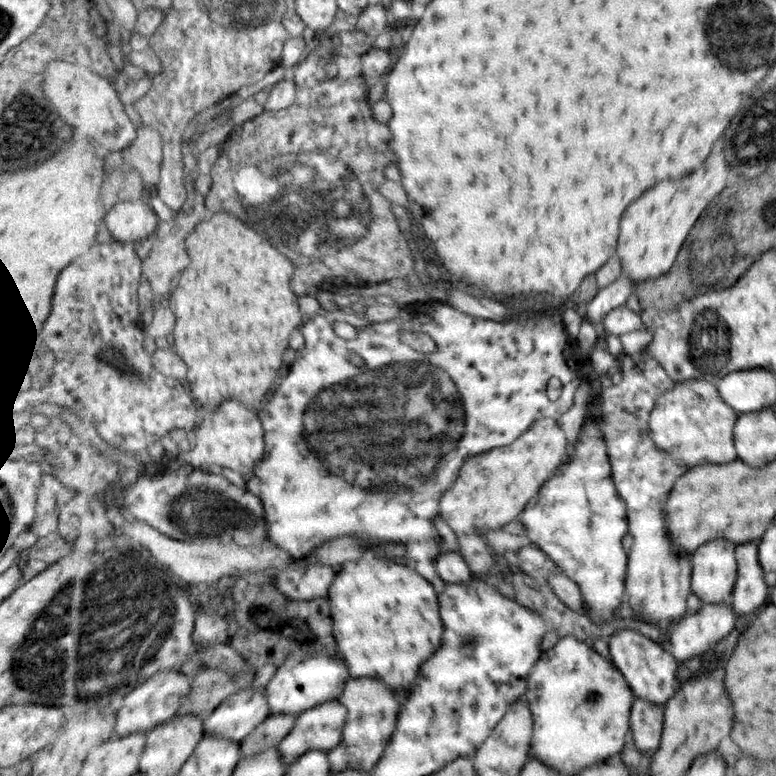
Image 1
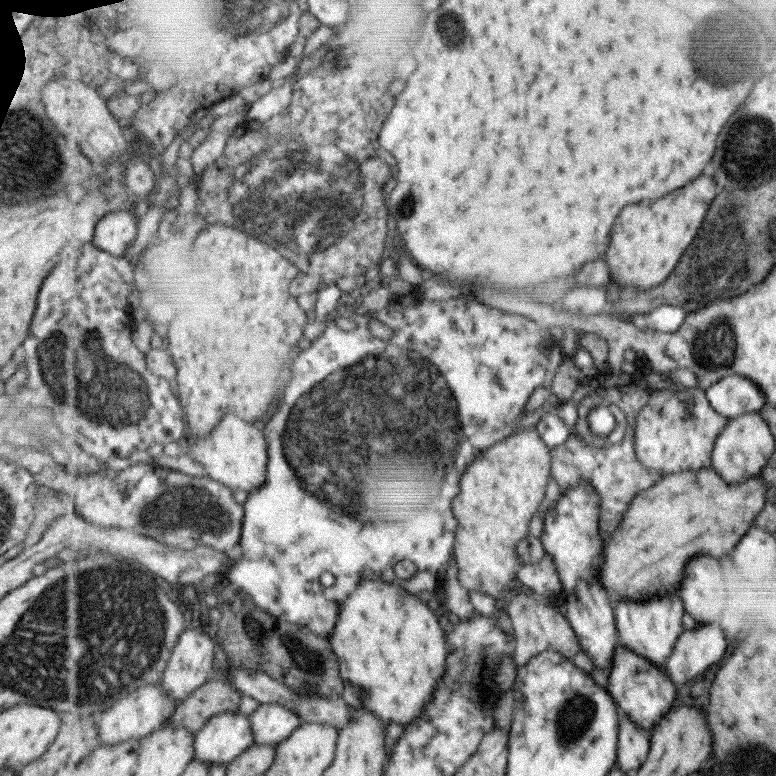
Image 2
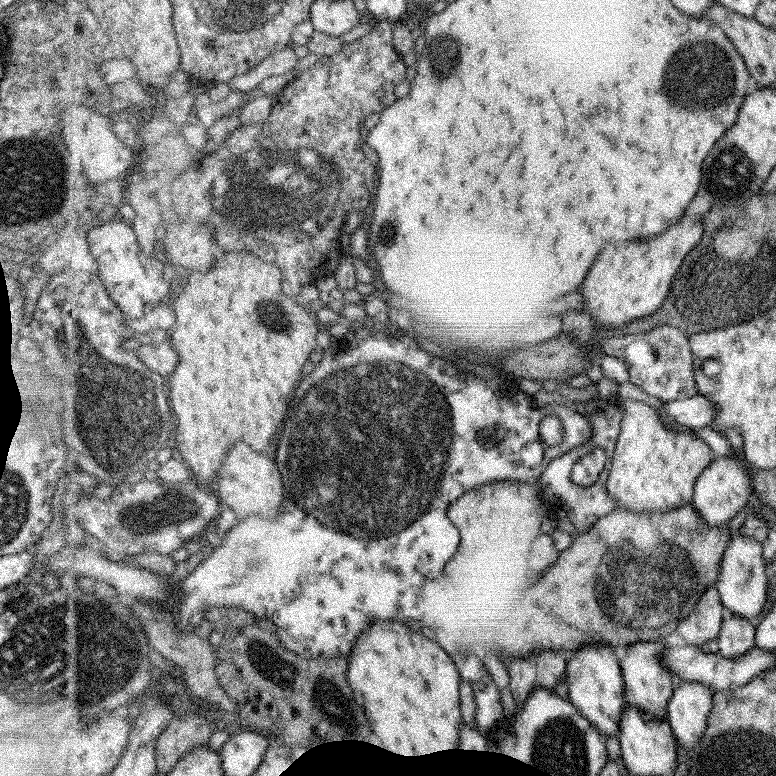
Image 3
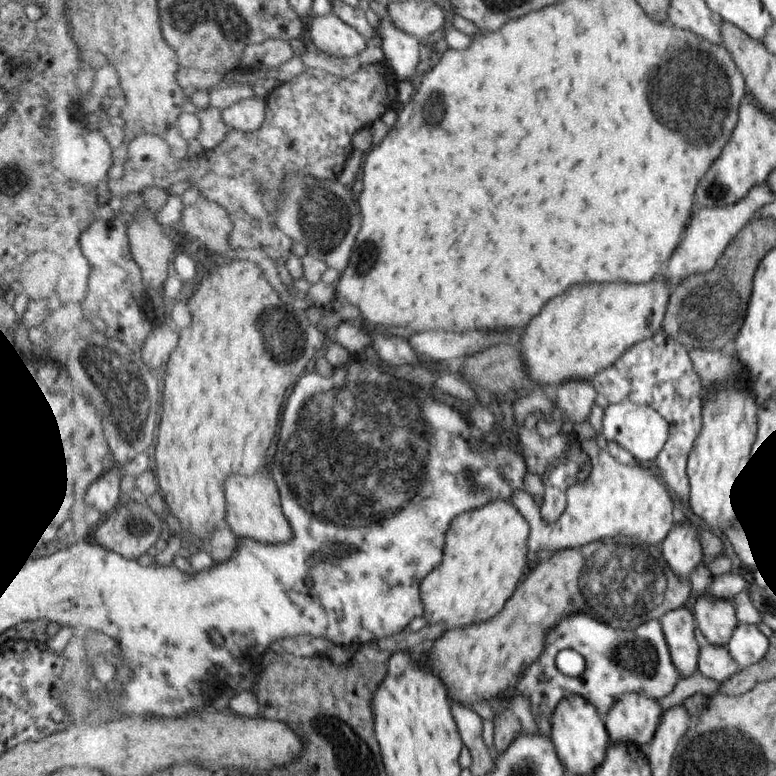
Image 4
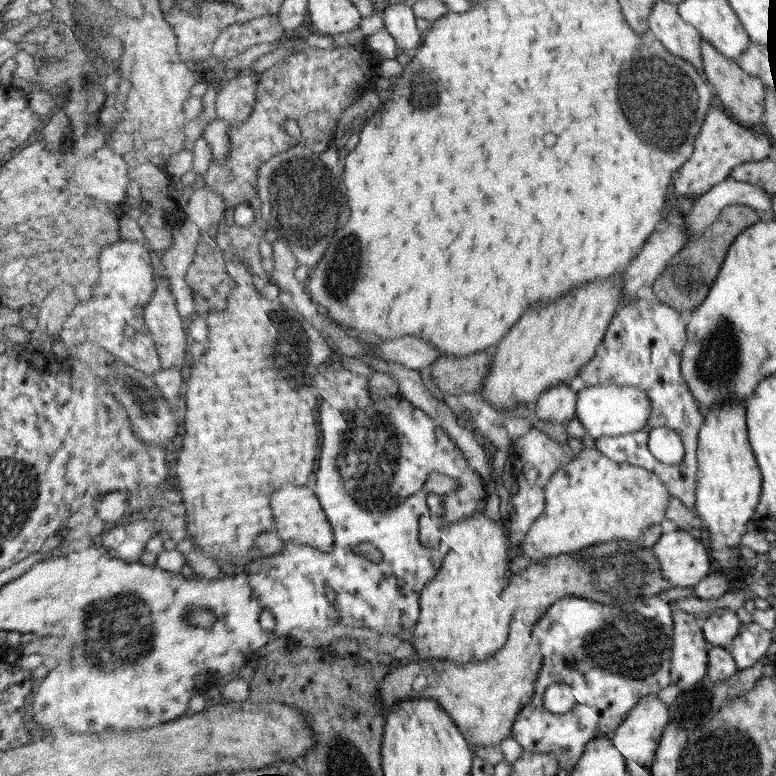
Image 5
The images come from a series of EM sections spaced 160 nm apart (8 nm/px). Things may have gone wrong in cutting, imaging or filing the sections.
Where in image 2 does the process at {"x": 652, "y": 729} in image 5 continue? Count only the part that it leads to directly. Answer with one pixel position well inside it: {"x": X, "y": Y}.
{"x": 652, "y": 628}

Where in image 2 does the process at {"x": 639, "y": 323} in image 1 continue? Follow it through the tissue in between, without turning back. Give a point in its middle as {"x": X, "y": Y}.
{"x": 667, "y": 319}

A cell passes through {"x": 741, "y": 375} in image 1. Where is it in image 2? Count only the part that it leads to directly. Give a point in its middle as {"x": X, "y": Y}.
{"x": 734, "y": 396}

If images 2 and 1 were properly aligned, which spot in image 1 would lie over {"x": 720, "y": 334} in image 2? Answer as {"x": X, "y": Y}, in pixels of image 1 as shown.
{"x": 708, "y": 342}

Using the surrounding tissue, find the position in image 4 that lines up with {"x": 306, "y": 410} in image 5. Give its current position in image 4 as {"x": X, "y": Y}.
{"x": 275, "y": 401}

